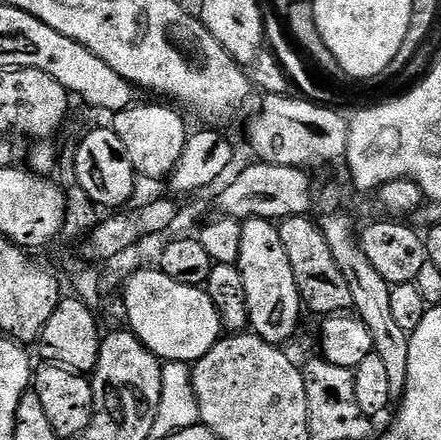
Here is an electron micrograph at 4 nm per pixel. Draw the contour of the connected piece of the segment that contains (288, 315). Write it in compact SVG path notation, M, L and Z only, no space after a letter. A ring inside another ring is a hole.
M244 220L240 230L240 258L237 268L244 280L247 298L249 327L253 335L267 340L270 344L285 345L285 340L294 336L302 320L304 305L302 295L296 286L292 266L284 242L280 242L278 224L273 220Z

